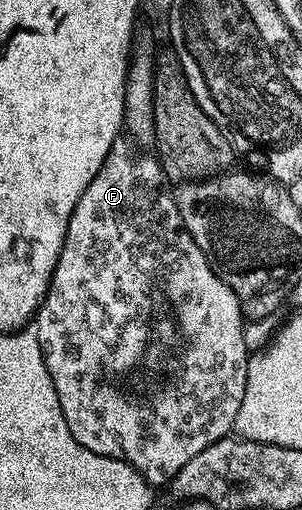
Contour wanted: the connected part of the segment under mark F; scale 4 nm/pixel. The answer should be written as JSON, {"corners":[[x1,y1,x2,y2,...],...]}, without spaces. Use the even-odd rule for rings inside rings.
{"corners":[[120,137,114,141,105,163,94,176,93,183,85,187,85,195,81,195,69,219,67,238,51,276,47,298,43,300,43,306,34,318,33,331,39,337,45,367,49,371,49,379,53,379,53,387,57,391,65,423,69,423,69,431,73,431,73,439,77,439,81,447,89,447,89,451,97,455,126,461,147,480,148,485,158,487,171,482,177,471,181,471,181,467,185,467,185,463,193,459,193,455,201,455,205,447,217,443,236,428,235,420,245,399,249,352,243,334,245,318,237,303,237,295,233,295,231,288,216,275,201,247,197,247,197,243,183,226,179,208,164,178,160,162,154,156,151,158,137,153,131,147,132,142,126,140]]}

